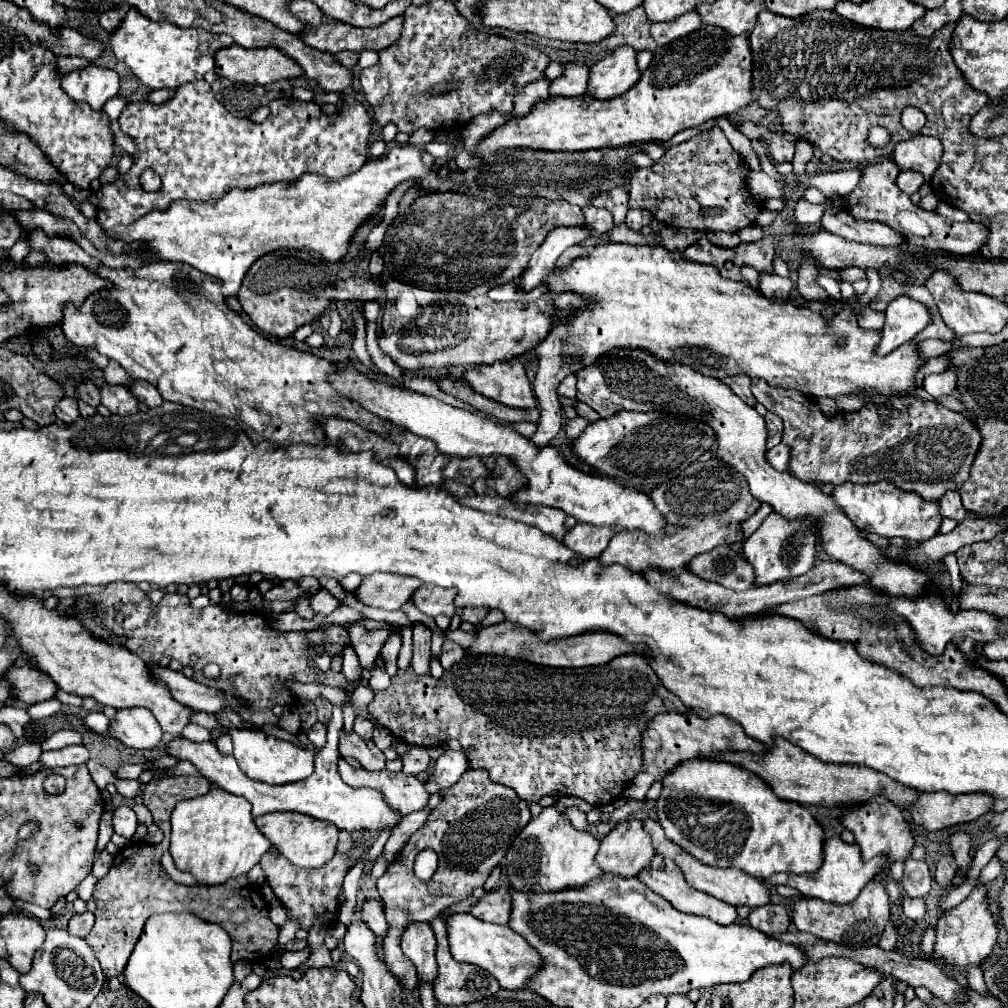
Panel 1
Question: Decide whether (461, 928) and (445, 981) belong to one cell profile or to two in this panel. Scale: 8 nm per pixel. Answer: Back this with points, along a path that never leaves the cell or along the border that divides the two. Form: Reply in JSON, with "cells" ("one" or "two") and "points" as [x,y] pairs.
{"cells":"two","points":[[452,915],[446,924],[451,955],[460,962],[475,964],[487,970],[498,980],[501,989]]}

